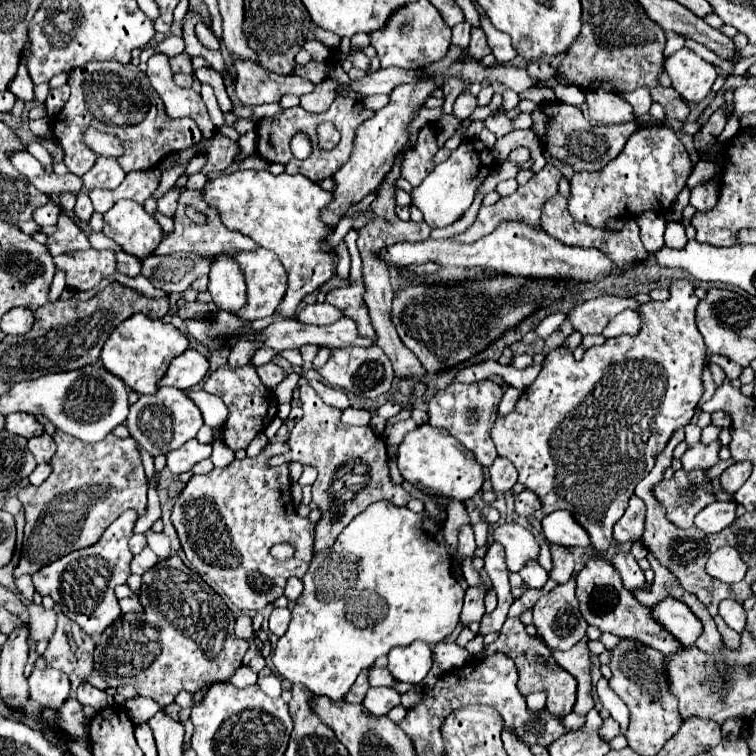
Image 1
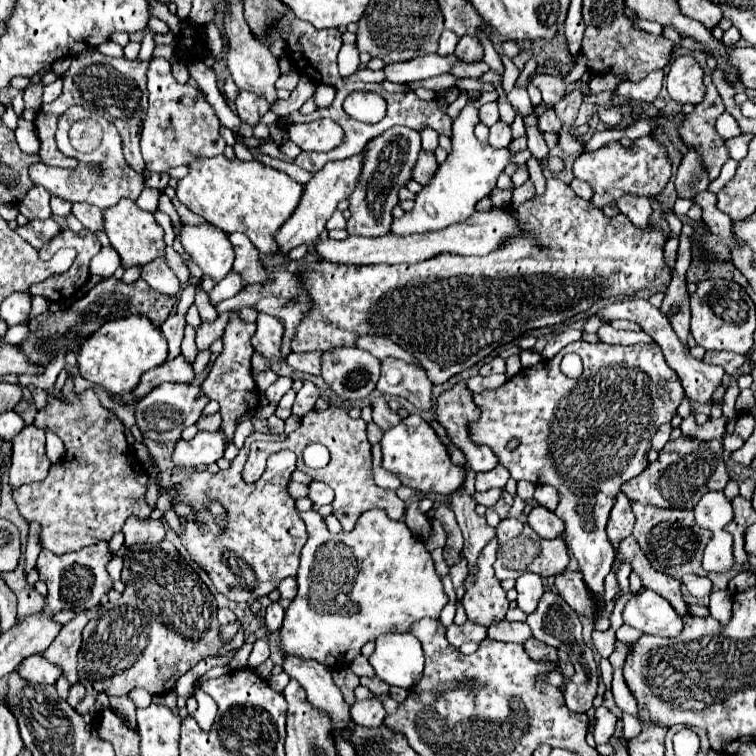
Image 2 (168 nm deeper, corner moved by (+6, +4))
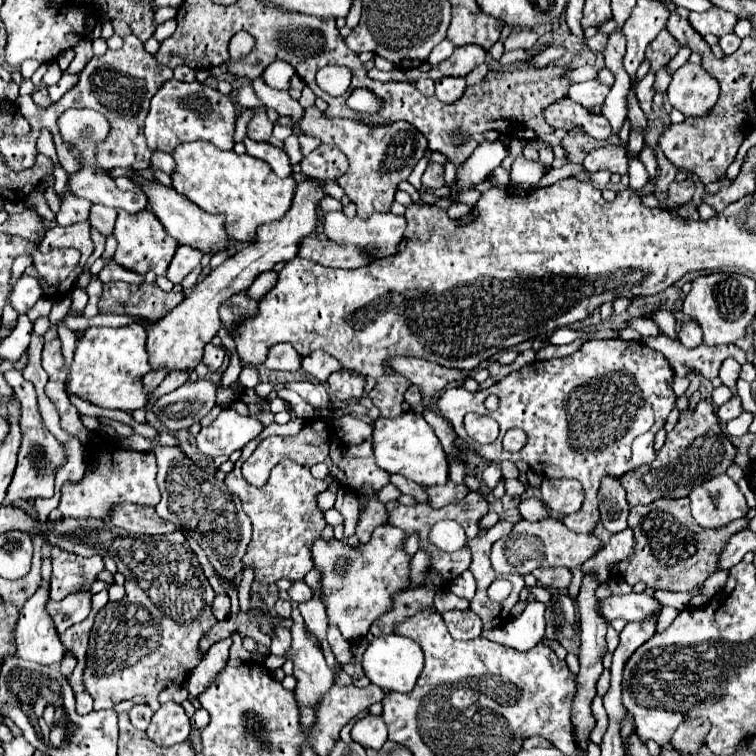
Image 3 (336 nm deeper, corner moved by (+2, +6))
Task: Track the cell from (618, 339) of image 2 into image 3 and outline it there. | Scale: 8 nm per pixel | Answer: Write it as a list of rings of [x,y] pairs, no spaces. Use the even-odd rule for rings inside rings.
[[[665,336],[643,338],[643,342],[649,348],[663,352],[677,376],[687,376],[689,372],[697,372],[699,376],[713,380],[719,374],[719,368],[725,358],[735,358],[739,364],[745,364],[745,352],[735,344],[729,346],[701,344],[697,348],[685,348],[683,344],[679,344],[679,340],[669,340]]]

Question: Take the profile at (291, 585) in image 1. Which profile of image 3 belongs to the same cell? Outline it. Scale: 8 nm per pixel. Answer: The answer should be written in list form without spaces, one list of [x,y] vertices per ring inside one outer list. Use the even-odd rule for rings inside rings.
[[[297,580],[297,582],[293,582],[293,586],[289,590],[289,598],[293,602],[305,602],[305,600],[313,598],[313,592],[311,592],[311,588],[303,580]]]

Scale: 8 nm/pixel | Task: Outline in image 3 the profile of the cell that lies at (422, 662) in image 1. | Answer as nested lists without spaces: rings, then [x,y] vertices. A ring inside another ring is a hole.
[[[387,634],[387,636],[379,636],[373,642],[369,642],[361,666],[365,670],[365,676],[377,684],[381,690],[385,692],[409,692],[413,690],[421,670],[423,670],[423,652],[421,646],[417,642],[413,642],[411,638],[405,636],[397,636],[397,634]]]

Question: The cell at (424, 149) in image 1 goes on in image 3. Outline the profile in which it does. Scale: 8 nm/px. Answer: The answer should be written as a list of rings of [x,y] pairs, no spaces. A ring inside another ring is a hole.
[[[429,164],[421,182],[423,182],[425,188],[441,188],[441,186],[445,186],[443,166],[441,164]]]

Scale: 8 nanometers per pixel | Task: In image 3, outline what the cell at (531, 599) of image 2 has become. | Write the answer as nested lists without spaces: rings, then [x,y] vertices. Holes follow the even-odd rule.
[[[529,602],[525,612],[519,618],[507,622],[503,627],[485,630],[481,636],[519,652],[531,650],[533,646],[545,640],[543,612],[545,612],[545,606],[541,606],[541,602]]]

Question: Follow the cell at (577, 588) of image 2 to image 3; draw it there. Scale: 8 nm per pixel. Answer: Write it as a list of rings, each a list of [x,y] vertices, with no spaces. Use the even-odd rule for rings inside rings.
[[[537,568],[531,572],[537,578],[537,584],[543,588],[555,588],[555,590],[567,590],[571,582],[571,572],[567,568]]]

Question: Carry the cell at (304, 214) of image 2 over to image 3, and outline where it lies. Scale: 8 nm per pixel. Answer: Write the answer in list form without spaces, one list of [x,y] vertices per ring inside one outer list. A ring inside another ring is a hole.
[[[313,180],[301,182],[295,190],[293,204],[287,210],[285,218],[261,226],[257,230],[255,242],[247,244],[237,254],[229,256],[221,266],[211,270],[211,274],[201,284],[197,284],[181,304],[177,304],[165,318],[161,318],[161,322],[149,328],[147,354],[149,354],[151,370],[165,368],[167,372],[173,372],[173,370],[197,368],[197,364],[203,358],[205,344],[211,342],[211,338],[221,328],[221,320],[217,316],[217,308],[221,306],[221,302],[225,302],[227,298],[231,298],[241,290],[247,290],[259,274],[273,270],[277,262],[289,262],[291,258],[297,256],[299,242],[317,228],[317,206],[323,196],[325,196],[323,190]]]

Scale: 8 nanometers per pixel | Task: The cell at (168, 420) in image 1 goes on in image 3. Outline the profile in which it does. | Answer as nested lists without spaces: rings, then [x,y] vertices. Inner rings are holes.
[[[209,380],[185,382],[181,388],[161,396],[153,404],[153,412],[173,432],[189,428],[217,404],[215,392],[217,384]]]

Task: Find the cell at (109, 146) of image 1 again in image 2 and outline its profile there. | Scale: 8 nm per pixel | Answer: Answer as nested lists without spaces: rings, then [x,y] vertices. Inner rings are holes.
[[[71,106],[59,120],[59,128],[57,128],[57,144],[59,144],[59,150],[65,154],[65,156],[73,156],[79,160],[79,166],[75,170],[65,170],[65,168],[55,168],[55,166],[45,166],[45,164],[33,164],[29,166],[29,176],[31,180],[37,184],[37,186],[43,186],[45,190],[49,190],[53,196],[59,196],[63,200],[69,200],[69,202],[87,202],[87,204],[95,204],[99,208],[109,208],[113,204],[117,204],[121,198],[131,198],[131,200],[137,200],[141,190],[145,188],[145,178],[141,172],[133,172],[133,168],[129,168],[129,164],[125,164],[125,158],[123,158],[123,150],[121,150],[121,136],[117,132],[117,128],[107,122],[105,118],[97,116],[97,122],[103,126],[103,142],[101,146],[91,152],[91,154],[83,154],[83,152],[77,152],[71,142],[69,142],[69,128],[73,122],[85,118],[87,112],[85,108],[81,106]],[[93,166],[101,166],[105,170],[103,176],[97,176],[93,172]]]

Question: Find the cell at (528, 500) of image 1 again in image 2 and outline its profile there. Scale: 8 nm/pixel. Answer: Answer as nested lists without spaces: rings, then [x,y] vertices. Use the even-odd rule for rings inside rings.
[[[537,486],[535,494],[533,494],[533,500],[549,510],[555,510],[557,502],[559,502],[559,496],[557,496],[557,490],[553,486]]]

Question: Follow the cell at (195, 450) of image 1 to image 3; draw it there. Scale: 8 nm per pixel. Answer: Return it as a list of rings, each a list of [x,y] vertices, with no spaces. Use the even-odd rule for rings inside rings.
[[[225,408],[217,420],[201,428],[197,436],[197,448],[209,456],[231,454],[241,450],[249,440],[257,438],[263,430],[263,422],[255,416],[241,416],[231,408]]]

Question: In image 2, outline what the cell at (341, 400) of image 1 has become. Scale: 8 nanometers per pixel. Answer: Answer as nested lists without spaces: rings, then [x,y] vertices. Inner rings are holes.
[[[303,380],[303,388],[297,392],[297,398],[293,404],[293,414],[295,416],[307,414],[319,398],[321,398],[321,390],[311,380]]]

